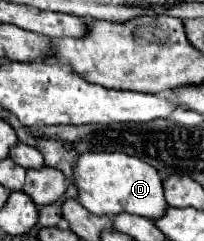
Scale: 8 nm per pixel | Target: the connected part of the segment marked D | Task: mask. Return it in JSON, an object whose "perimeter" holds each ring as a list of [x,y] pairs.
{"perimeter":[[[85,152],[77,156],[73,162],[73,184],[77,188],[77,200],[93,214],[115,216],[129,212],[155,220],[157,216],[161,218],[167,208],[159,172],[125,152]]]}

